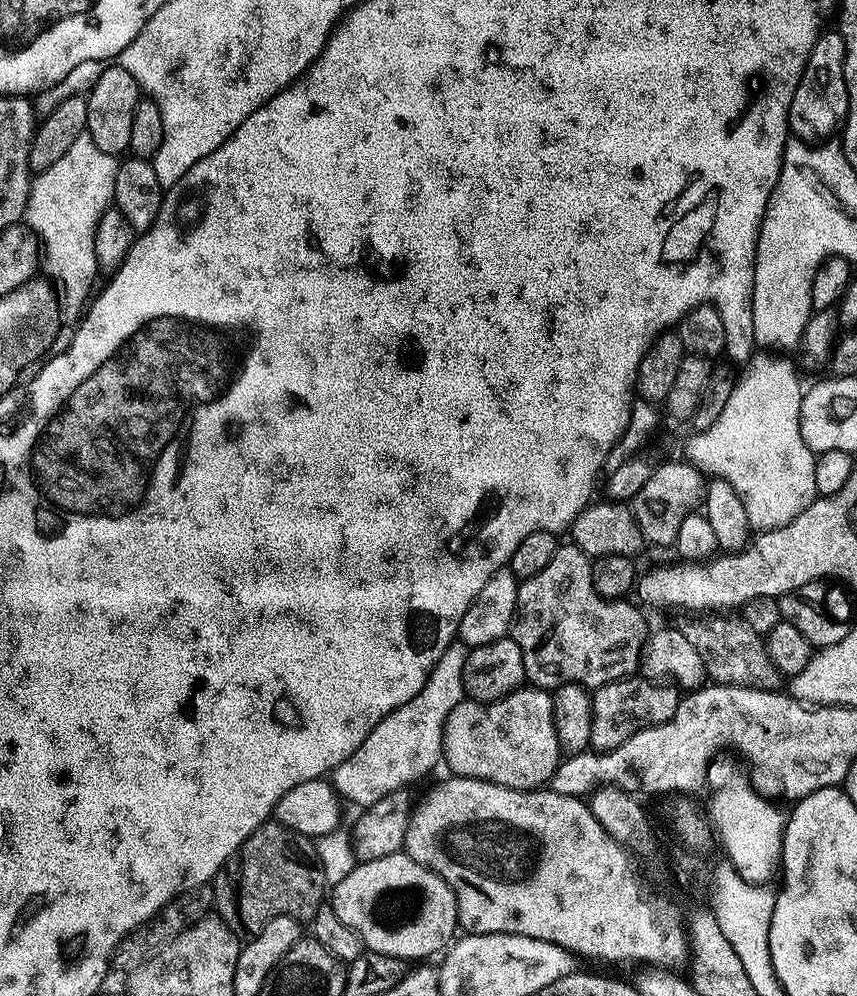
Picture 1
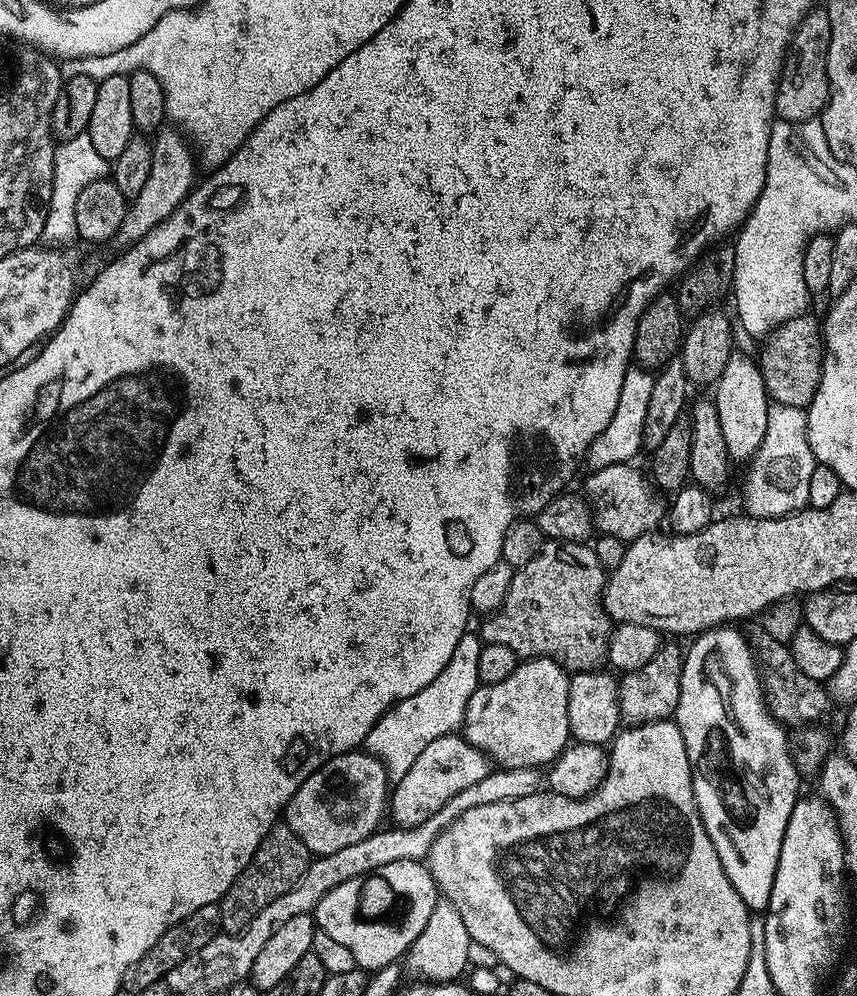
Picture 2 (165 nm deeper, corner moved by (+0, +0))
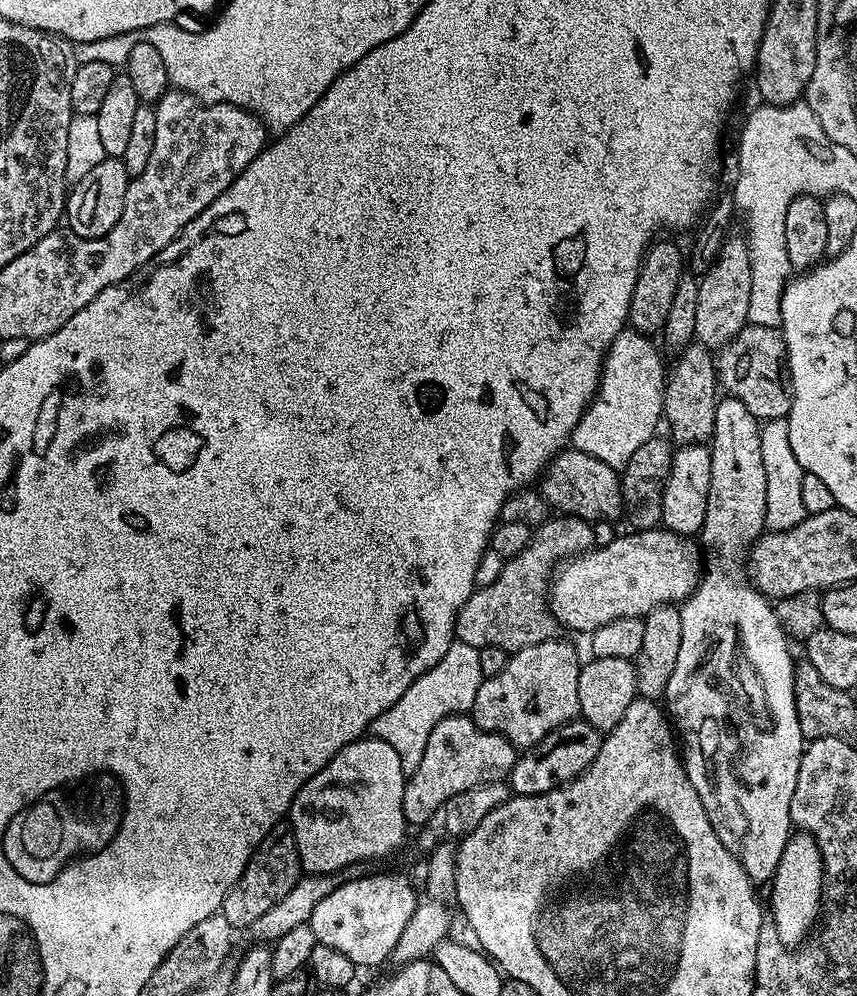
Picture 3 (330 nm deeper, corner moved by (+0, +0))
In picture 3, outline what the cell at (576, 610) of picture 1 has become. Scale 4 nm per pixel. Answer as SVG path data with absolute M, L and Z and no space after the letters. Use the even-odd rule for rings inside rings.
M556 514L544 521L532 534L532 541L528 544L527 550L520 556L511 556L504 561L502 574L490 582L490 586L476 588L472 597L466 601L456 616L456 640L466 642L466 646L484 648L486 645L498 646L508 653L517 652L526 646L538 646L538 642L557 639L558 621L552 617L548 608L548 590L550 577L554 569L561 562L567 562L581 552L589 551L594 545L594 534L592 524L583 520L581 516L570 516L567 514Z

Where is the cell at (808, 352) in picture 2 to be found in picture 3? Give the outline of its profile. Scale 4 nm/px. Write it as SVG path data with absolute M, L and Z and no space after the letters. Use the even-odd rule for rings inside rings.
M745 324L743 330L735 336L725 348L719 349L715 357L718 384L727 395L735 396L754 414L757 420L783 420L792 405L792 389L788 375L788 351L784 345L784 337L779 328L767 328L757 324Z

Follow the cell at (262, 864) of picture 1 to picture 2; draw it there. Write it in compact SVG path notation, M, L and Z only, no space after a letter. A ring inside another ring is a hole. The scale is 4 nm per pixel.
M277 822L269 830L266 838L258 846L258 850L250 858L246 870L234 878L230 890L219 902L220 926L225 933L243 932L244 927L251 922L274 898L286 894L306 874L310 863L308 847L290 830L287 824Z

